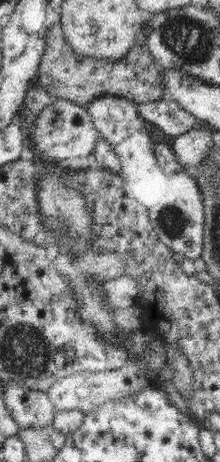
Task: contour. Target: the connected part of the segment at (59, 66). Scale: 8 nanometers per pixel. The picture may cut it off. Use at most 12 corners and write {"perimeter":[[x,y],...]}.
{"perimeter":[[46,29],[37,85],[86,107],[105,96],[162,98],[140,45],[125,64],[75,55]]}

